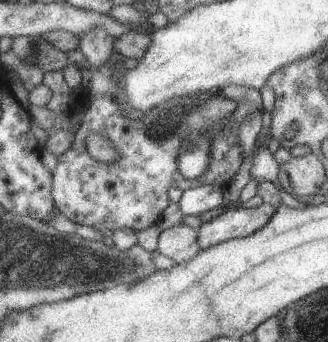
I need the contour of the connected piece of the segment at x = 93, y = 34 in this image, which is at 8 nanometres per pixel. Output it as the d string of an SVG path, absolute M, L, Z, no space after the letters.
M97 27L78 37L80 40L79 49L91 65L103 70L103 64L114 54L114 38L104 31L103 27Z

